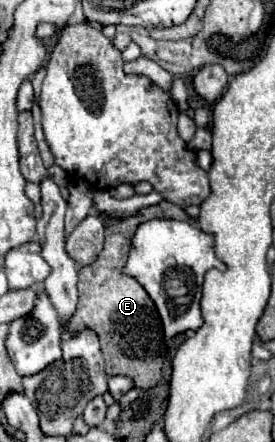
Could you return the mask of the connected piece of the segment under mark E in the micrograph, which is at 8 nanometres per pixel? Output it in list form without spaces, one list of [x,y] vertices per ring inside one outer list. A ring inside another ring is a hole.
[[[167,200],[149,208],[141,208],[135,216],[129,218],[111,218],[103,214],[105,246],[91,266],[79,270],[79,304],[69,320],[69,330],[65,330],[63,326],[63,340],[69,340],[69,336],[75,336],[85,328],[97,332],[107,376],[127,376],[133,380],[135,388],[141,390],[149,390],[161,380],[161,368],[165,362],[165,338],[153,300],[147,296],[147,292],[135,278],[123,274],[123,266],[127,262],[127,252],[131,248],[131,238],[137,226],[153,218],[175,218],[195,222],[185,214],[183,208],[169,204]]]

